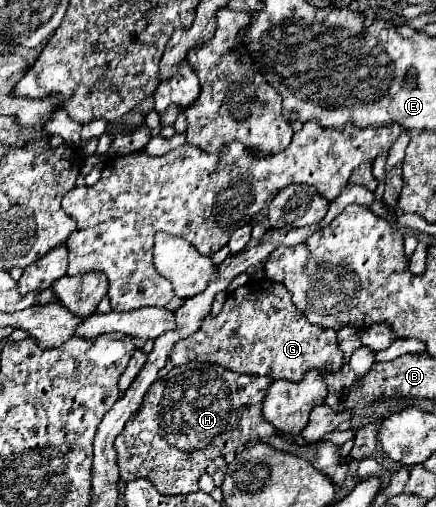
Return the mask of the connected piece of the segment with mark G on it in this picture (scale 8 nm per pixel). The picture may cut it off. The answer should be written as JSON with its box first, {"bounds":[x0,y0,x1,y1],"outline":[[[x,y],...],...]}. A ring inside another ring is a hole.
{"bounds":[170,277,344,383],"outline":[[[268,277],[250,279],[230,293],[222,311],[204,317],[202,327],[188,339],[176,343],[170,353],[174,365],[184,365],[188,361],[216,363],[236,373],[270,375],[296,383],[304,379],[304,371],[312,367],[324,373],[340,371],[344,363],[342,357],[336,331],[310,325],[304,313],[294,307],[290,291]]]}

